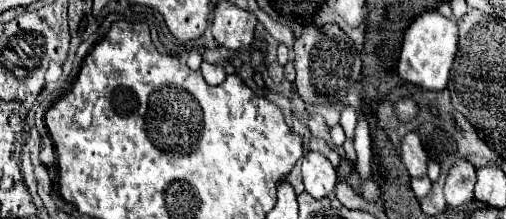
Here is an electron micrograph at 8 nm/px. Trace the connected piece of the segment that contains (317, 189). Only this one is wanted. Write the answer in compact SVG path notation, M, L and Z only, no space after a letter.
M307 153L303 157L303 185L305 191L313 199L323 199L333 195L333 187L337 181L337 171L321 153Z

